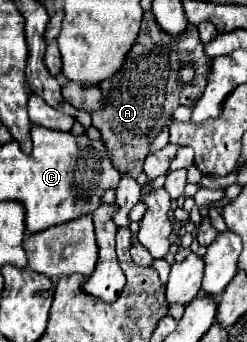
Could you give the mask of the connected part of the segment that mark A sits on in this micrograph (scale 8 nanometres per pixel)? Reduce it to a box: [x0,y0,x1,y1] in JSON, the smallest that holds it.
[93,16,209,178]

